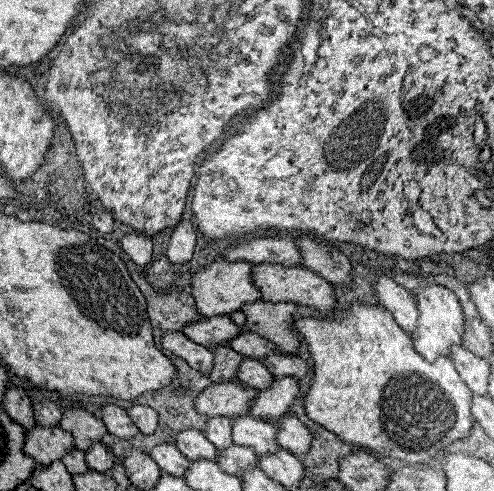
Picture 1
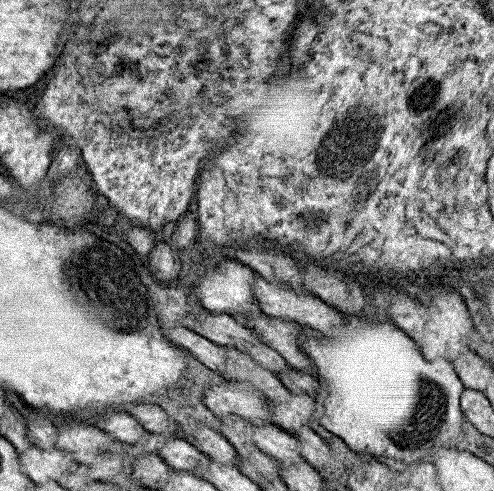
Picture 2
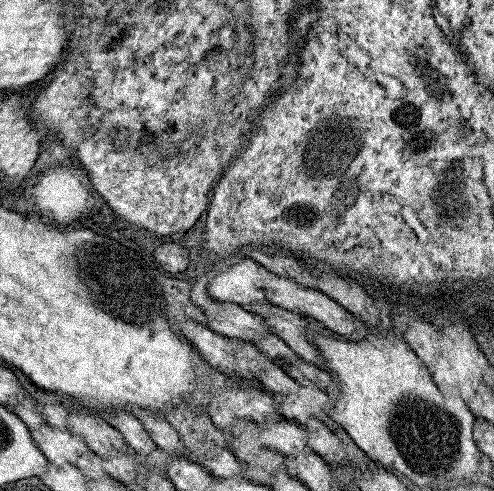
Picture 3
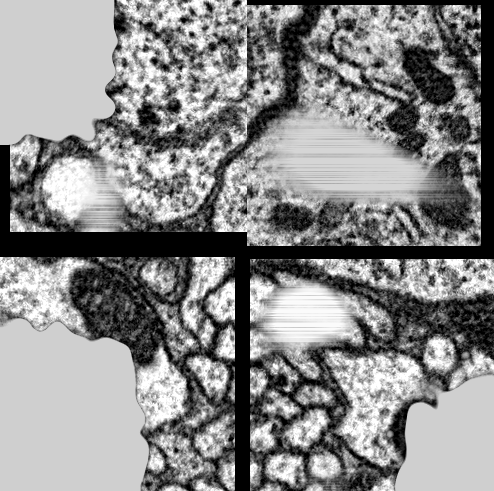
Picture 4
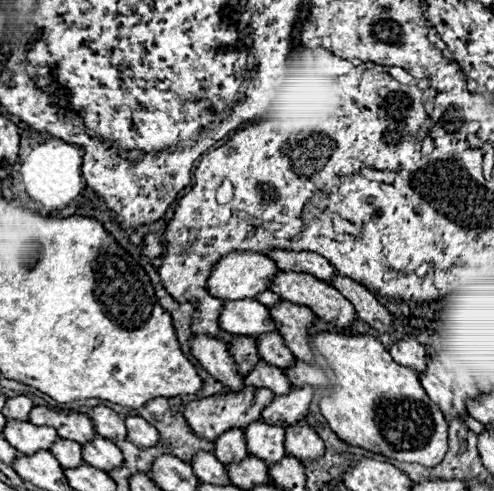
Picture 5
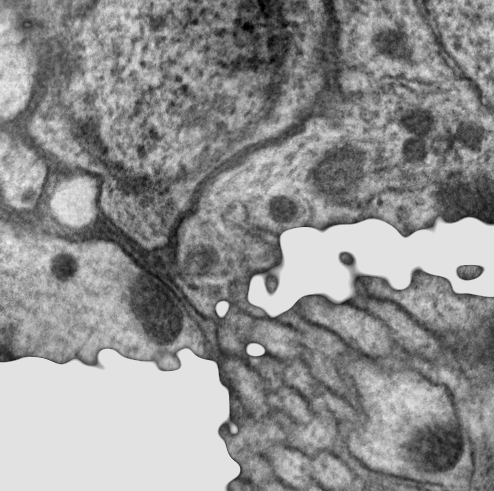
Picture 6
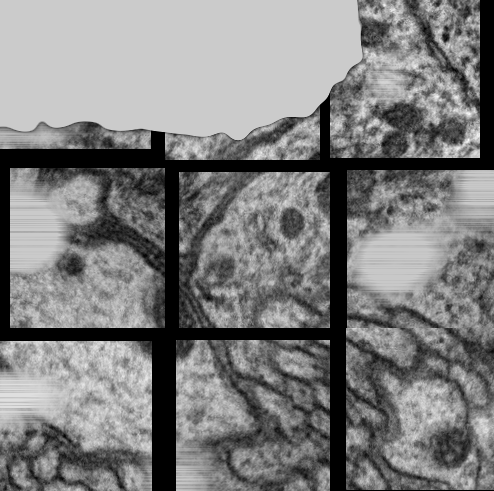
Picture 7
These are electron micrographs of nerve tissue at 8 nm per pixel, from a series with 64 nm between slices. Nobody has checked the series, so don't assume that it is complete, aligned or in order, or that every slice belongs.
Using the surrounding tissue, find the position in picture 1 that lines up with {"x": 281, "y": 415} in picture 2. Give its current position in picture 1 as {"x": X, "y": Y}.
{"x": 268, "y": 409}

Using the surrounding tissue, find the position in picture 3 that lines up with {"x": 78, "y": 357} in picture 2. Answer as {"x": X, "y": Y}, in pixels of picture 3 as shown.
{"x": 82, "y": 345}

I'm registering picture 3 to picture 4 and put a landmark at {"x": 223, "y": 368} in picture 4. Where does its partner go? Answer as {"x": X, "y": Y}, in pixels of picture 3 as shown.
{"x": 236, "y": 347}

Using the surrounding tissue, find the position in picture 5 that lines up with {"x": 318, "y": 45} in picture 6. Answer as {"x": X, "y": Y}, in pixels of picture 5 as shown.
{"x": 296, "y": 32}

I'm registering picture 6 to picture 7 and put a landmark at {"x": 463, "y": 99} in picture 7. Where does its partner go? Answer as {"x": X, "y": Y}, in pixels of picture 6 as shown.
{"x": 478, "y": 107}

